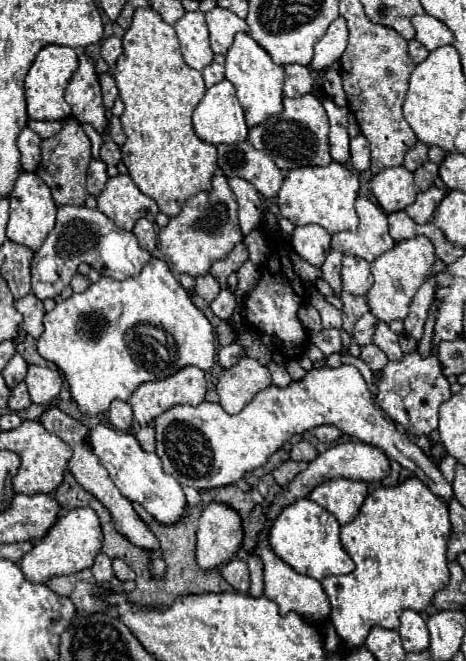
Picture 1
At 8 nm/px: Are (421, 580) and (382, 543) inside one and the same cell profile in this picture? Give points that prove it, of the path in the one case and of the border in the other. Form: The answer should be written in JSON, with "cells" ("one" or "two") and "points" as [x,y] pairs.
{"cells":"one","points":[[406,563],[387,553]]}

